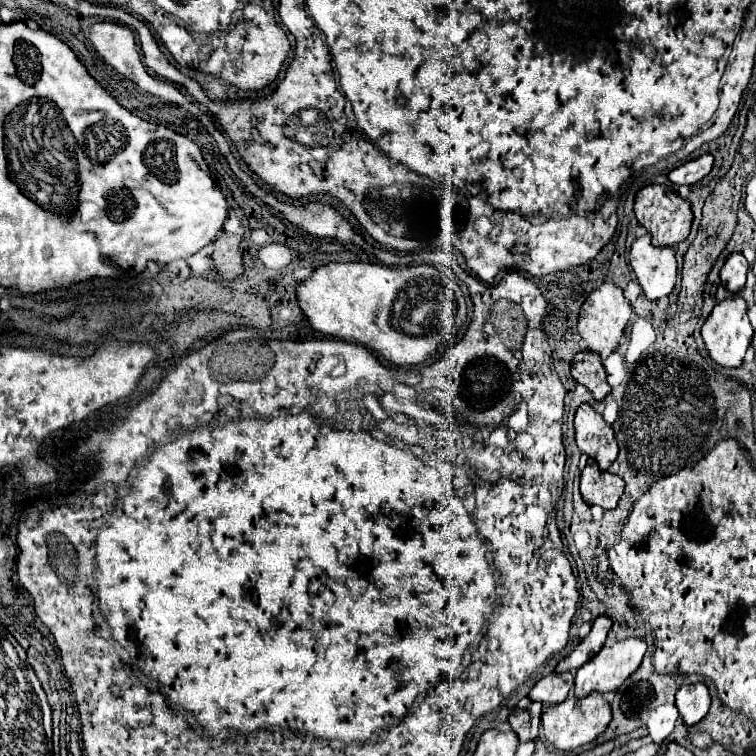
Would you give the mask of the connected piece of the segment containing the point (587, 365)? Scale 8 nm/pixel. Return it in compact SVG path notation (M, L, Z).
M583 350L573 358L571 376L579 384L587 386L597 400L603 400L611 392L611 386L607 382L607 374L603 368L603 360L593 350Z

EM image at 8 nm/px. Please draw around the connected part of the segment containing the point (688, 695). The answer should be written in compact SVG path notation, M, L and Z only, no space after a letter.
M703 682L681 686L677 692L675 706L677 706L683 722L687 726L695 726L709 712L709 706L711 706L709 688Z

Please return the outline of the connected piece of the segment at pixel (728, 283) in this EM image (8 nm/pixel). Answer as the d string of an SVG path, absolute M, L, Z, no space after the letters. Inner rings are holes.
M737 252L731 254L731 256L727 258L727 262L725 262L725 266L721 268L721 282L723 282L723 286L725 286L729 292L737 294L737 292L743 290L743 286L745 286L747 270L749 270L747 260L745 260L741 254L737 254Z

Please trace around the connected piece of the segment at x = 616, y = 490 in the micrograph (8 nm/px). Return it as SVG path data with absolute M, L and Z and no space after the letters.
M593 458L587 460L587 466L581 472L581 496L587 504L597 504L605 510L611 510L617 506L623 488L625 482L621 480L621 476L601 472L597 462L593 462Z

